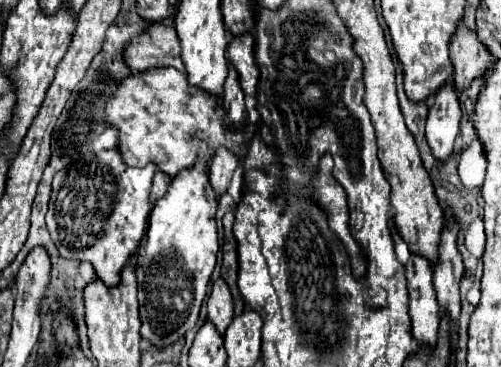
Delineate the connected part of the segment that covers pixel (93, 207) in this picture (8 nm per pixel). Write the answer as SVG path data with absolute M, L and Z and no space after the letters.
M116 147L94 155L94 161L88 165L82 161L58 171L52 183L46 227L60 257L90 263L106 287L116 287L124 265L136 255L138 243L146 233L150 203L164 197L168 185L170 177L156 171L156 165L146 165L144 169L124 165Z

